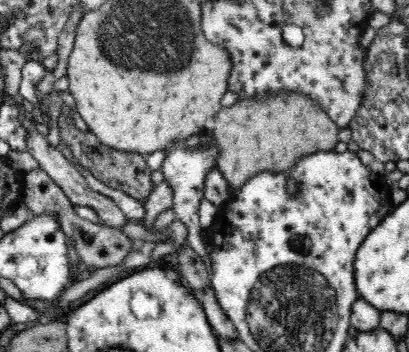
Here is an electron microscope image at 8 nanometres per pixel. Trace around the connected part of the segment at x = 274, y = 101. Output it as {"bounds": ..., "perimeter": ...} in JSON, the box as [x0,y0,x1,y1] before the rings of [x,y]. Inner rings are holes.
{"bounds":[214,94,339,189],"perimeter":[[[270,94],[266,100],[242,100],[238,99],[230,107],[222,107],[214,116],[214,136],[215,144],[219,153],[217,154],[217,169],[224,175],[229,183],[229,188],[240,189],[248,180],[251,180],[258,173],[264,172],[287,172],[296,166],[302,156],[318,151],[334,151],[338,144],[339,126],[324,112],[314,104],[312,100],[304,98],[305,94]]]}

